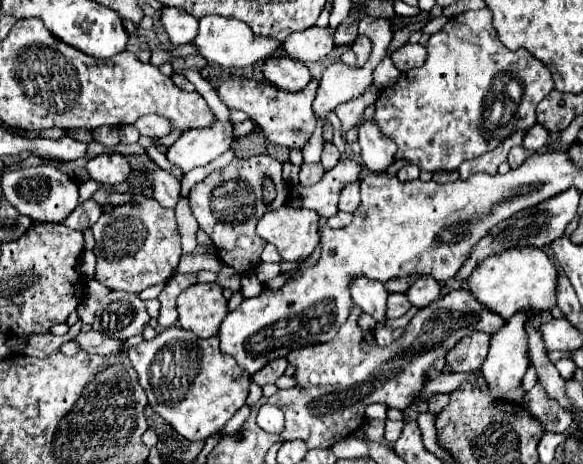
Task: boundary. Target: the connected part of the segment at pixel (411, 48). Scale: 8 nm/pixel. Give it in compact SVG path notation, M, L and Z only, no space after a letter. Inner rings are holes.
M405 44L403 48L399 48L397 52L391 54L391 60L395 64L395 68L399 72L407 72L411 68L417 68L425 62L425 56L427 56L427 50L425 46L421 44Z

